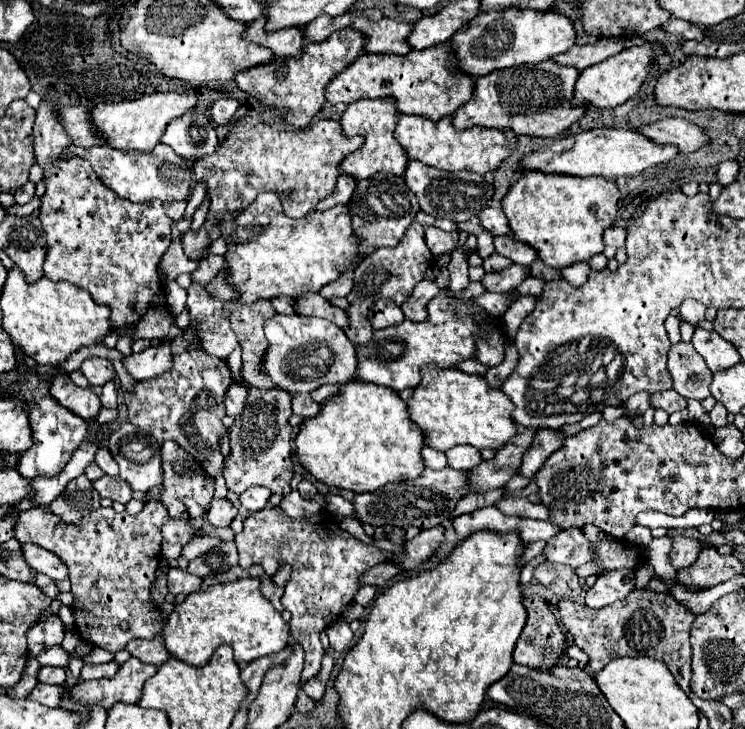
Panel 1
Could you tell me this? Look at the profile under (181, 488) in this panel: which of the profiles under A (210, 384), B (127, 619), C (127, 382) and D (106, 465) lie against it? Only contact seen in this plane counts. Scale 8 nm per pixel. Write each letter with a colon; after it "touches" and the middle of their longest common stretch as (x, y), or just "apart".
A: touches (191, 456)
B: touches (162, 505)
C: apart
D: apart

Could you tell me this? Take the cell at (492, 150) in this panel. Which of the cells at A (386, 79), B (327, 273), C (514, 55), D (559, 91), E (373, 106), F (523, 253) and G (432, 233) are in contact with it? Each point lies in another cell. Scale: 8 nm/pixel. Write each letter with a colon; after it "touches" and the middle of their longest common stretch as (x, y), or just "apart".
A: touches (426, 116)
B: apart
C: apart
D: touches (481, 126)
E: touches (398, 141)
F: apart
G: apart

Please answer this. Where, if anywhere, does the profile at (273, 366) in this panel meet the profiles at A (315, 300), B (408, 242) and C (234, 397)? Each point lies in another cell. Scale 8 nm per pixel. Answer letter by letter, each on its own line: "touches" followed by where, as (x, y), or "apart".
A: touches (322, 318)
B: touches (350, 338)
C: apart

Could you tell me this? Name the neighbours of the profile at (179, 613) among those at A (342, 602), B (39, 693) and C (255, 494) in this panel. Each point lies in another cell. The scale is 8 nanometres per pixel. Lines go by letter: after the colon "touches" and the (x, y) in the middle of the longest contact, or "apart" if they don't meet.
A: touches (289, 631)
B: apart
C: apart

